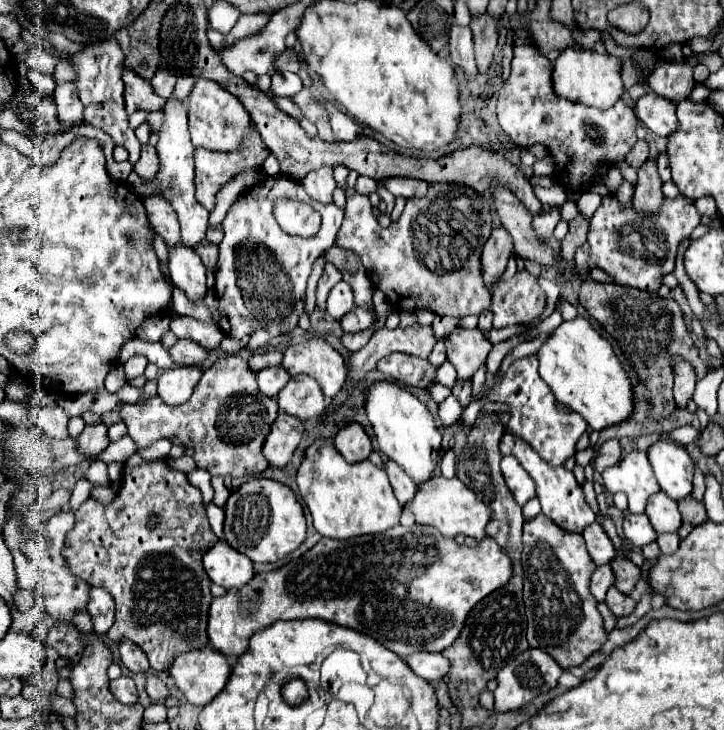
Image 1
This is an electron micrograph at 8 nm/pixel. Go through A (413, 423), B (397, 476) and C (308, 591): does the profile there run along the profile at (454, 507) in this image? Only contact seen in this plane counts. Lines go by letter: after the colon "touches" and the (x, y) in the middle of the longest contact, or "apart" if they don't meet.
A: touches (425, 482)
B: touches (413, 498)
C: touches (435, 528)

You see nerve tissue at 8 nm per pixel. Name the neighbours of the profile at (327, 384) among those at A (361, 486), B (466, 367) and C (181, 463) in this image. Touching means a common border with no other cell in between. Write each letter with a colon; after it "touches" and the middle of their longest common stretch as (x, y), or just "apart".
A: apart
B: apart
C: apart

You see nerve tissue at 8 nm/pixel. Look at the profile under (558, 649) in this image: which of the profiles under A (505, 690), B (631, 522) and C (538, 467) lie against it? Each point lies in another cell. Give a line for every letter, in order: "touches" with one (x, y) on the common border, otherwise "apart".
A: touches (549, 655)
B: apart
C: touches (559, 526)

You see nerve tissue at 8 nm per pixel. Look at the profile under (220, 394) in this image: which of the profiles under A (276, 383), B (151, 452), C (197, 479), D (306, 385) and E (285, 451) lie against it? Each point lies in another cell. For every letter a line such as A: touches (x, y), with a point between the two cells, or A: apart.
A: touches (260, 390)
B: touches (156, 441)
C: touches (205, 470)
D: touches (277, 404)
E: touches (265, 440)

